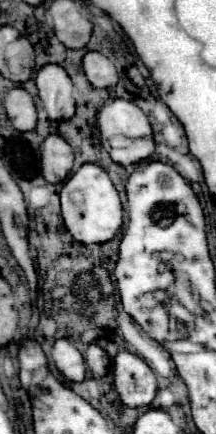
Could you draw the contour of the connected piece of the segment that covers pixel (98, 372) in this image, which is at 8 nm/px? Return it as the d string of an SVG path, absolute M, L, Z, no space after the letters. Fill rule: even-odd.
M91 343L91 345L87 347L87 357L85 357L85 359L87 359L87 365L89 365L89 369L93 371L95 377L107 375L109 365L111 365L111 359L109 359L109 355L107 355L99 345Z

